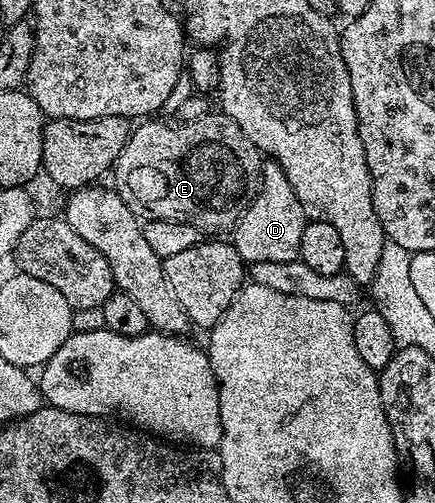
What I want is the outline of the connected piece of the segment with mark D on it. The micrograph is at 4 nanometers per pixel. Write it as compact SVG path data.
M267 160L261 166L259 190L254 200L243 209L229 238L247 264L261 260L299 260L301 232L305 232L308 221L306 212L301 208L301 200L297 200L297 192L293 192L293 184L289 184L283 169L276 162Z

